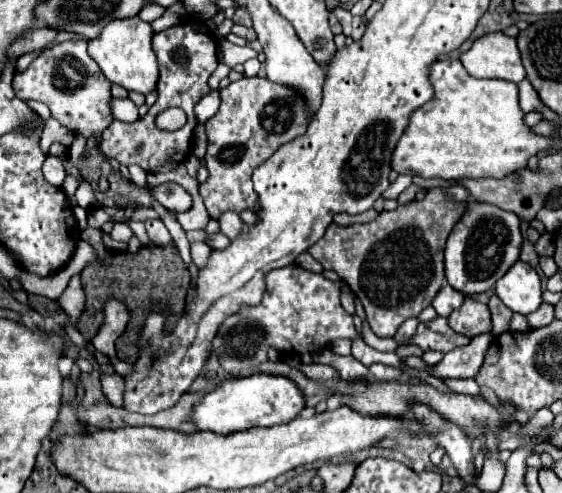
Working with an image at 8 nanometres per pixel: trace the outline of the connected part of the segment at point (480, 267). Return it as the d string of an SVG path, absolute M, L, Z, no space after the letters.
M472 202L462 220L450 232L446 242L444 250L446 282L466 296L494 288L494 284L518 260L520 244L522 244L520 218L514 212L500 210L494 204Z

